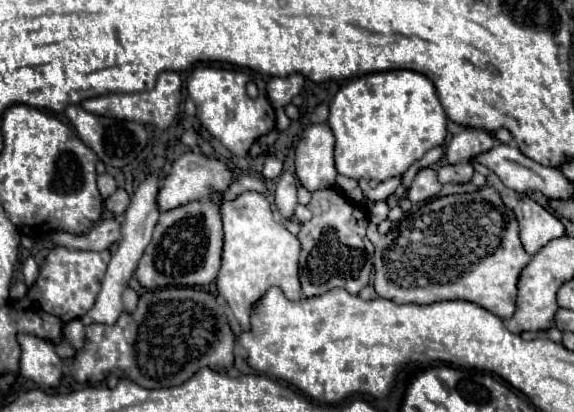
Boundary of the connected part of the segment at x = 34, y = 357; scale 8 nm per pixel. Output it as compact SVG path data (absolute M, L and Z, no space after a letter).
M18 334L22 348L20 374L40 386L56 386L62 376L62 360L54 352L52 342L32 334Z

